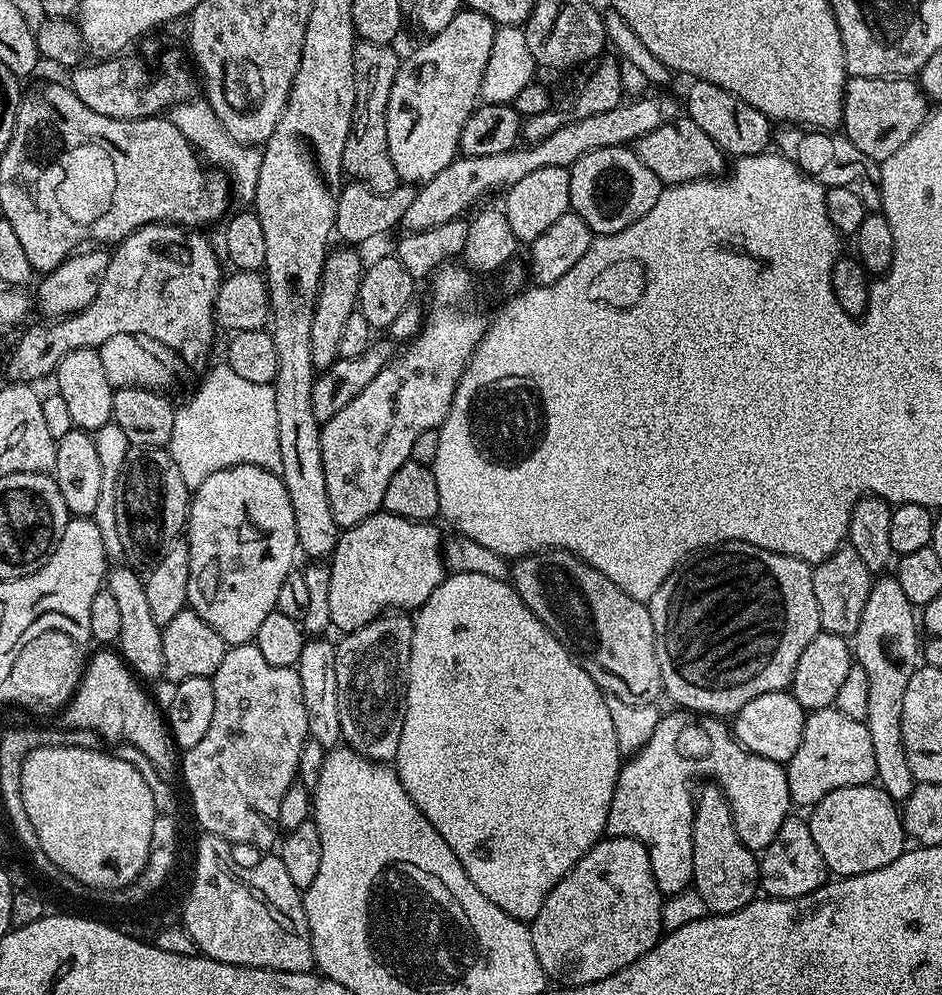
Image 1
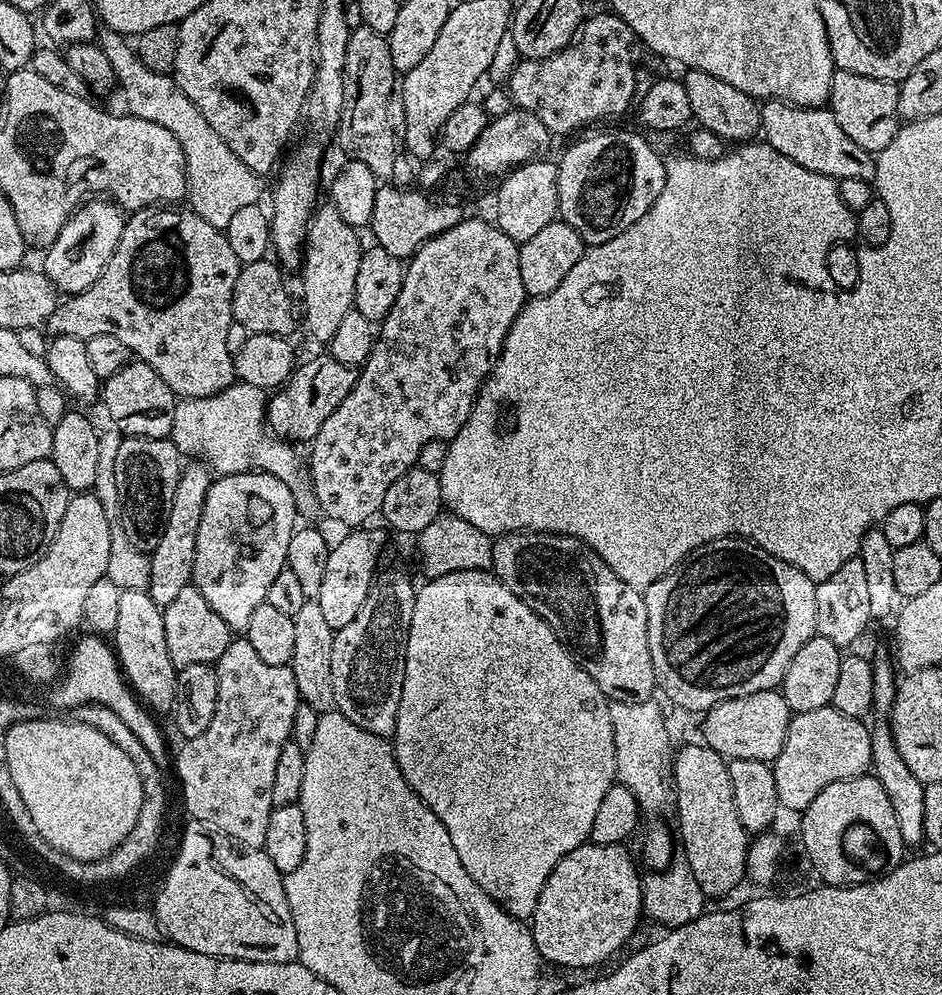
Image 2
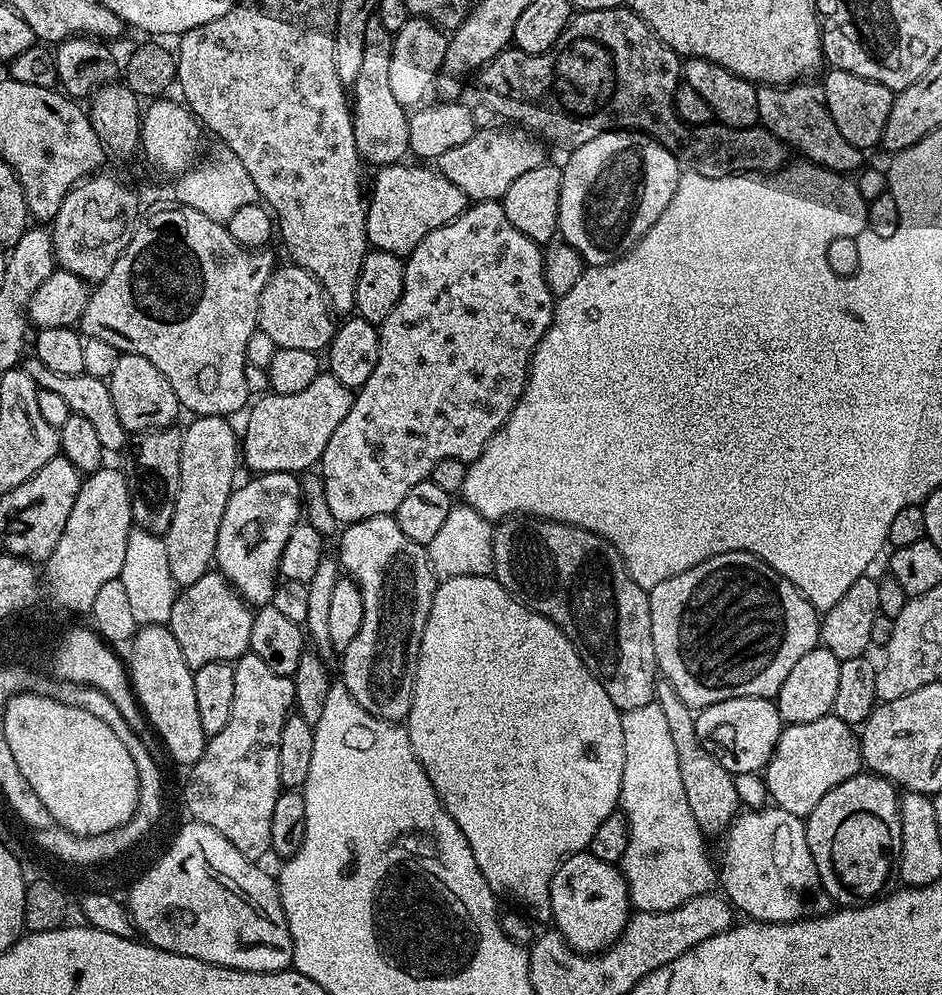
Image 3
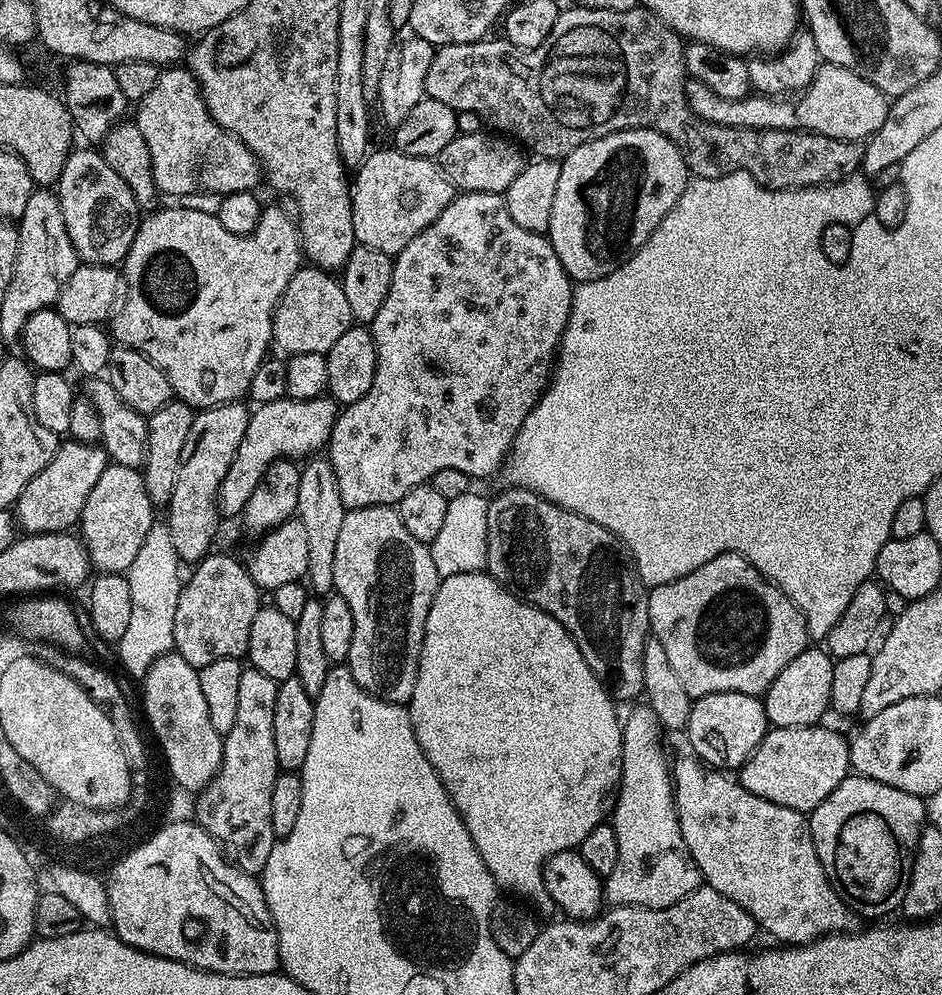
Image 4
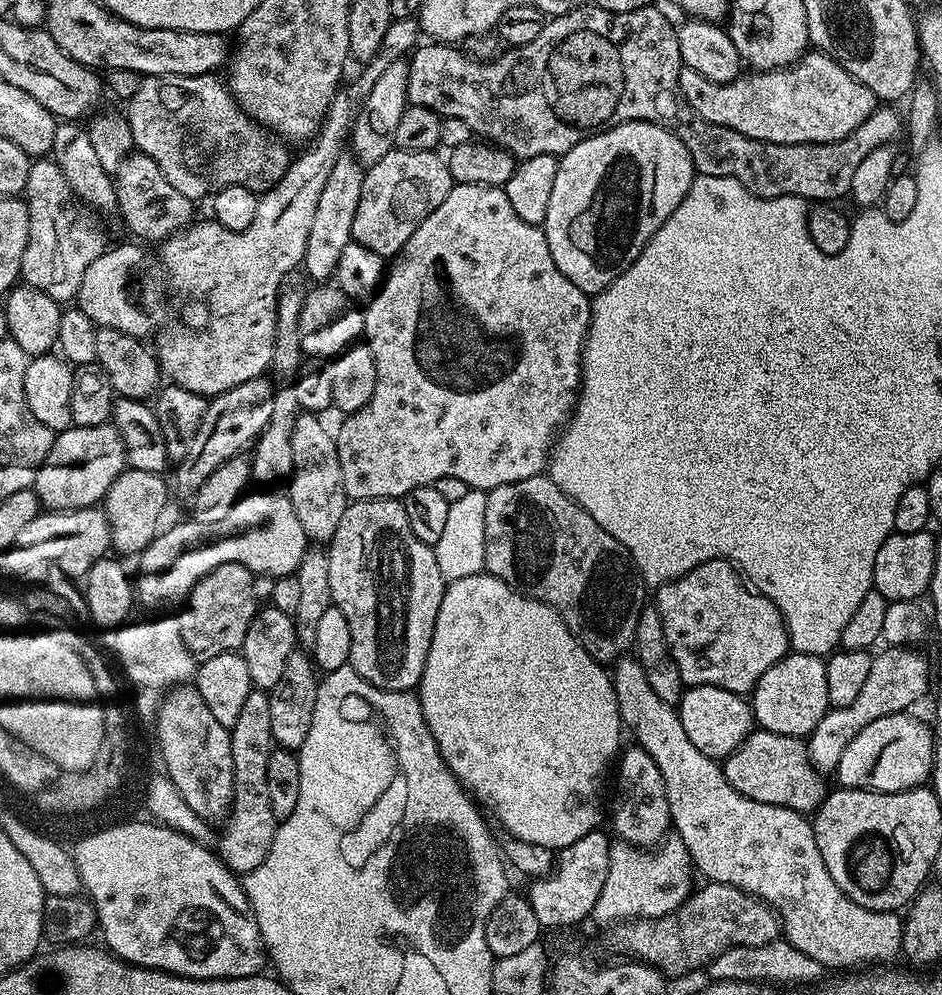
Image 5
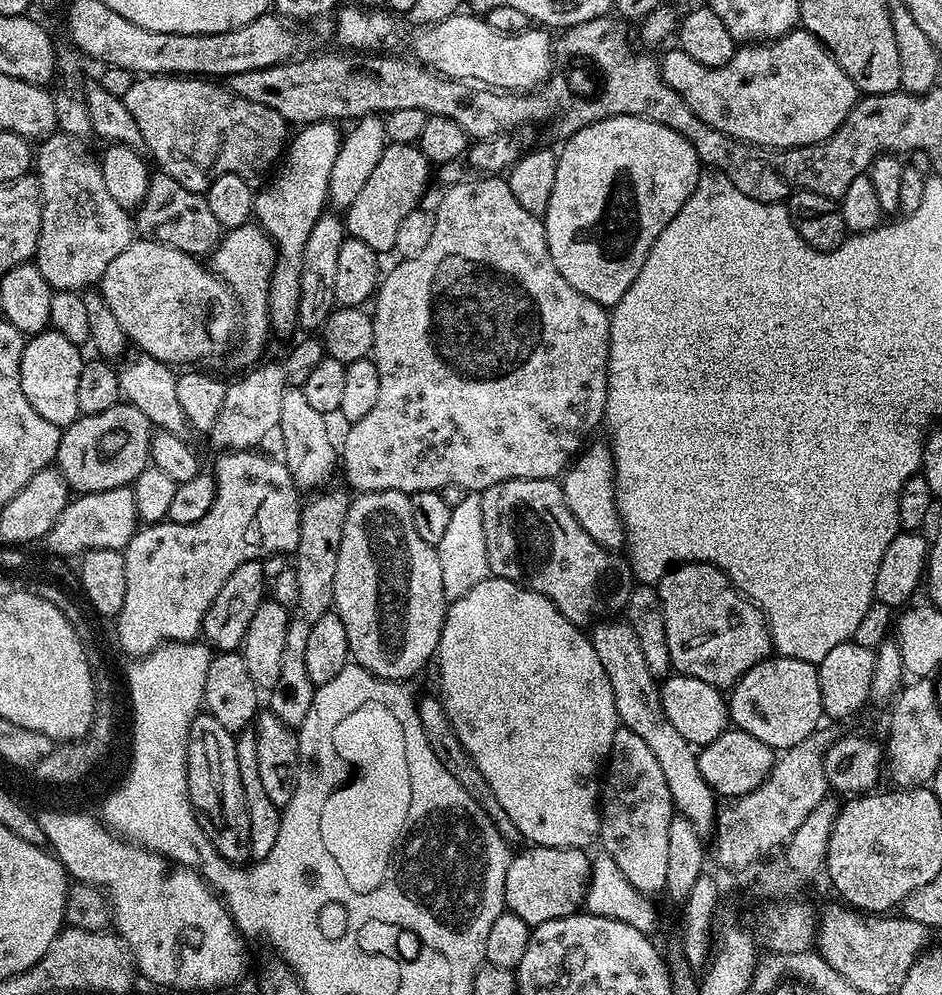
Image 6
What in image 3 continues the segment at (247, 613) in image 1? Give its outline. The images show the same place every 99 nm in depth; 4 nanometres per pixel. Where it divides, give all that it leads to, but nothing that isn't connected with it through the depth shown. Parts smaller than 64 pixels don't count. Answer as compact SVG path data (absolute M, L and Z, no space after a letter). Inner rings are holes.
M261 472L248 479L252 480L246 481L241 488L239 485L226 502L226 514L222 514L222 522L218 526L214 564L249 605L268 606L276 593L282 550L286 550L286 542L294 526L302 520L301 481L290 472Z

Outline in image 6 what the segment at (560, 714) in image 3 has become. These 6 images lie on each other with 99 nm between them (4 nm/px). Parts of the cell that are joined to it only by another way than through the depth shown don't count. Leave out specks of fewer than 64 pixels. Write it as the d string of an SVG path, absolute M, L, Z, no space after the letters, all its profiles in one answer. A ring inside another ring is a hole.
M489 578L478 582L462 598L451 601L444 613L444 625L440 635L440 644L436 648L435 659L440 660L440 692L438 699L443 702L446 714L454 726L454 734L458 742L474 760L474 766L482 770L482 778L490 782L490 790L494 790L494 798L502 802L504 815L518 826L521 837L525 841L542 848L582 848L595 841L600 834L600 811L598 807L598 781L602 769L609 759L611 743L618 727L616 707L614 706L614 690L610 690L610 678L606 678L606 670L602 670L602 661L594 650L589 633L581 625L571 624L564 615L542 594L531 592L521 584L512 580Z

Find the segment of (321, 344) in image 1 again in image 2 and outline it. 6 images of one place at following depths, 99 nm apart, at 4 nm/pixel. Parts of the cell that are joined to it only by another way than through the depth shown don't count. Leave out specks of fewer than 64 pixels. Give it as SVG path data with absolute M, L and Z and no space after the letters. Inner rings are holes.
M333 206L317 207L308 226L308 239L304 249L304 304L308 328L324 342L331 342L342 318L356 306L358 268L362 266L365 245L360 245L361 233L349 226L342 214Z

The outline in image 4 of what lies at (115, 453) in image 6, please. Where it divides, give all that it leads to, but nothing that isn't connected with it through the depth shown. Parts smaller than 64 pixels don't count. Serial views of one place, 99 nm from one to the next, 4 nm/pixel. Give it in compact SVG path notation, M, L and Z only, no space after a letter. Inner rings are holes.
M73 439L67 443L57 447L52 461L34 478L30 478L26 490L22 490L16 499L14 519L21 533L66 532L79 525L82 506L86 506L90 490L94 490L98 477L102 475L102 470L108 468L110 461L103 447L96 444L81 444Z

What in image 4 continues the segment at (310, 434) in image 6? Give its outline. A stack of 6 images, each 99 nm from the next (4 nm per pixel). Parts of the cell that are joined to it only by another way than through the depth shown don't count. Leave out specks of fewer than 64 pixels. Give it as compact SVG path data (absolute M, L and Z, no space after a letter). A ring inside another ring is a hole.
M314 456L305 464L307 465L303 465L300 471L296 511L305 527L306 542L309 543L306 580L315 595L326 596L333 591L334 553L346 509L338 494L337 479L334 478L332 464L327 457Z

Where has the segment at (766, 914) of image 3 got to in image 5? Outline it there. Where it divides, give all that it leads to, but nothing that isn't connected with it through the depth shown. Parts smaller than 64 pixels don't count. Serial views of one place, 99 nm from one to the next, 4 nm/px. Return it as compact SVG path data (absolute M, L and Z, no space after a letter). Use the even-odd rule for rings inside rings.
M635 655L621 656L615 661L610 675L620 707L620 723L627 731L628 728L632 731L632 740L644 748L646 754L650 754L650 758L657 763L669 802L671 827L675 835L682 838L692 859L693 869L699 875L701 872L705 881L729 884L770 905L780 918L783 939L825 969L860 970L865 966L888 966L895 961L892 960L895 956L901 955L903 919L896 912L866 910L866 906L858 906L858 902L854 902L840 889L838 882L830 878L830 870L826 870L822 854L818 854L812 821L805 813L754 802L738 794L738 790L734 790L734 786L726 782L723 767L702 754L702 750L698 750L694 742L690 742L686 730L682 730L679 711L673 705L662 702L658 694L654 694L646 679L646 670L642 670Z

